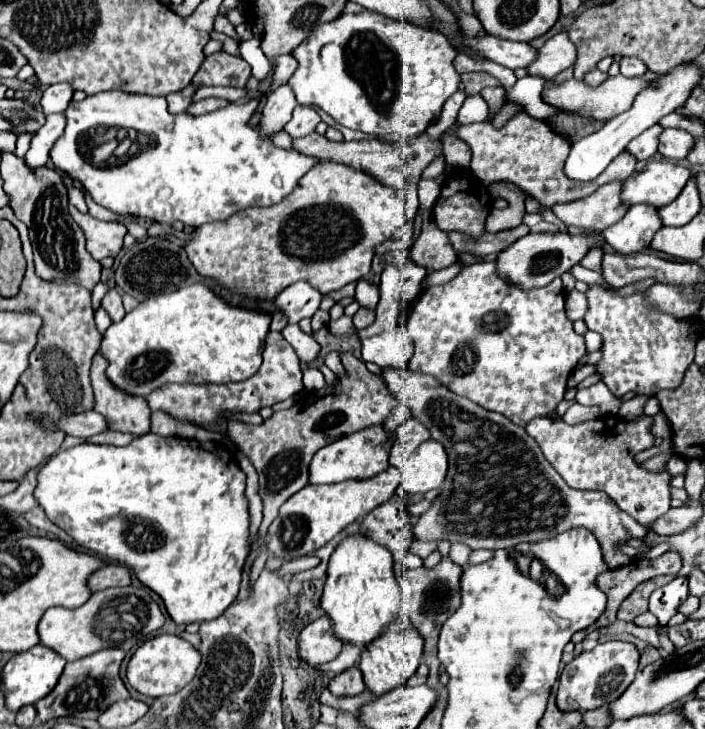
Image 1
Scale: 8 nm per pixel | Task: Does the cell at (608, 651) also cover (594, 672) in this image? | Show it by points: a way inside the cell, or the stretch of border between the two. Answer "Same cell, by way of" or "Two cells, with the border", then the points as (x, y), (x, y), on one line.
Same cell, by way of (600, 662)

